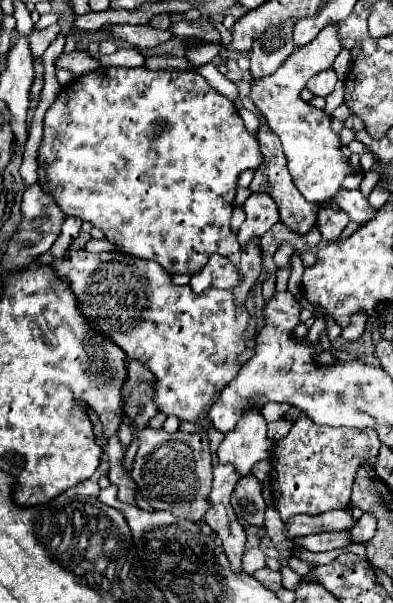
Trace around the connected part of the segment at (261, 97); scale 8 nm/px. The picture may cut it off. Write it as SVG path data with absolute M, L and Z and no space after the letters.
M332 24L324 28L316 40L308 42L306 48L296 48L274 74L250 80L250 98L266 118L272 132L280 138L292 182L310 202L330 200L340 190L342 180L348 174L358 172L352 170L348 160L342 156L340 138L330 130L330 116L300 98L300 90L306 86L306 82L318 72L330 68L340 50L342 46L338 40L338 28Z

